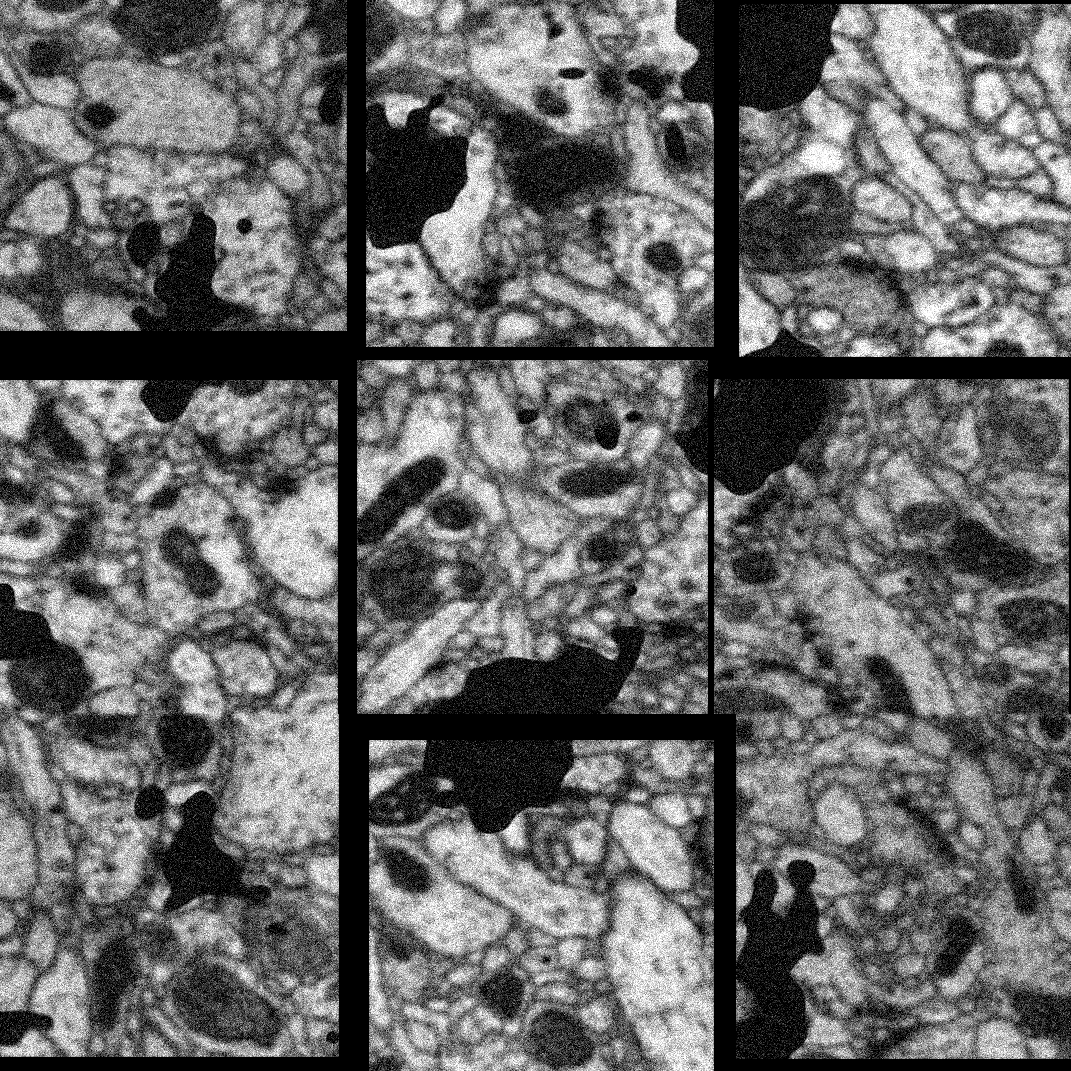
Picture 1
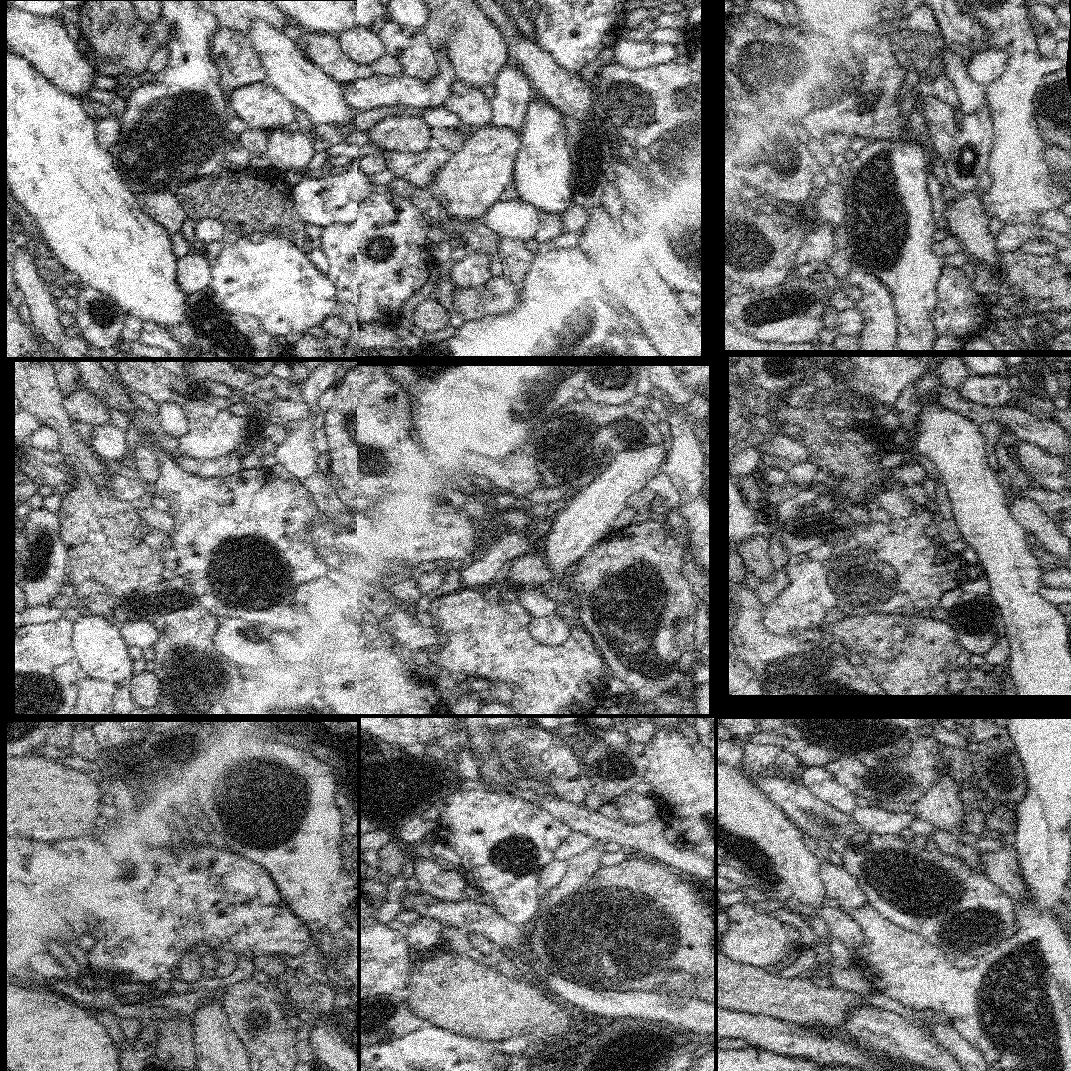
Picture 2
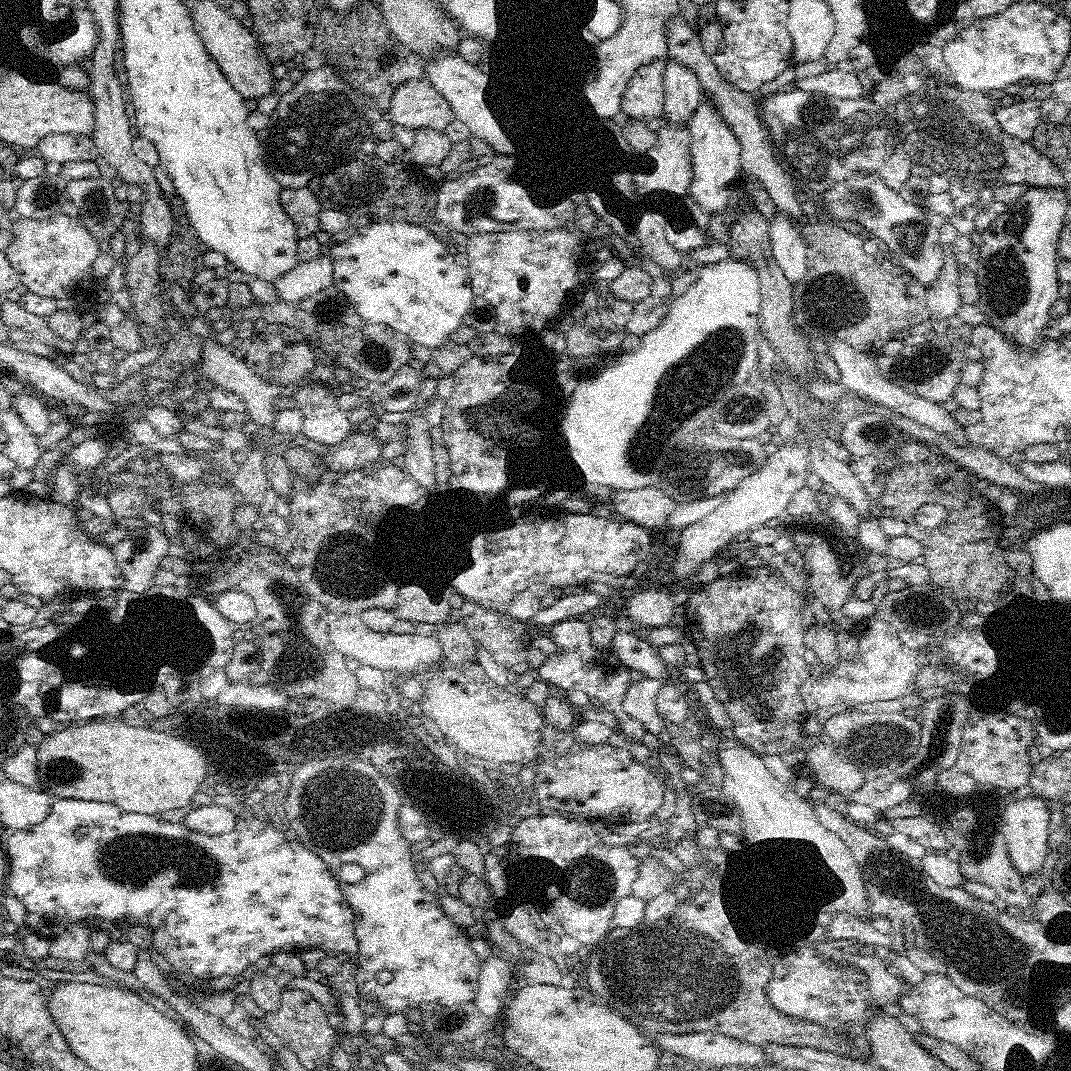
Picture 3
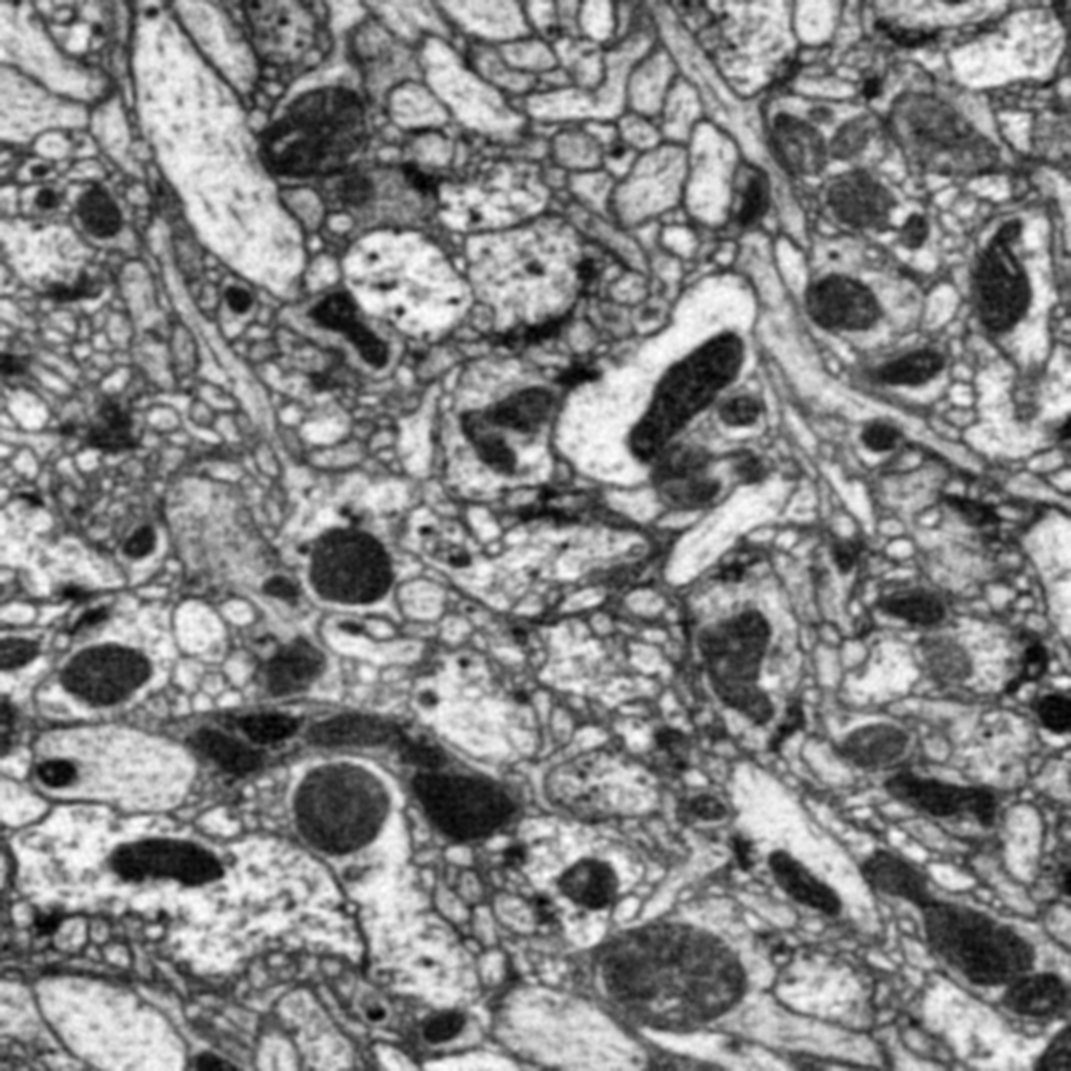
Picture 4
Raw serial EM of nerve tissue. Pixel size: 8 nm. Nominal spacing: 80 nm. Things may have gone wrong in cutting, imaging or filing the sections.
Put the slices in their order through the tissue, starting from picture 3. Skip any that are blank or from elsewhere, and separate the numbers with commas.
3, 4, 2, 1

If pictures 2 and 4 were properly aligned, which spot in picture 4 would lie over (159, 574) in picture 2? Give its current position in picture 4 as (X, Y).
(261, 560)

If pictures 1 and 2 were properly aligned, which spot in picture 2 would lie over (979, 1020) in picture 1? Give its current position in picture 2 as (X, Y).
(70, 618)

